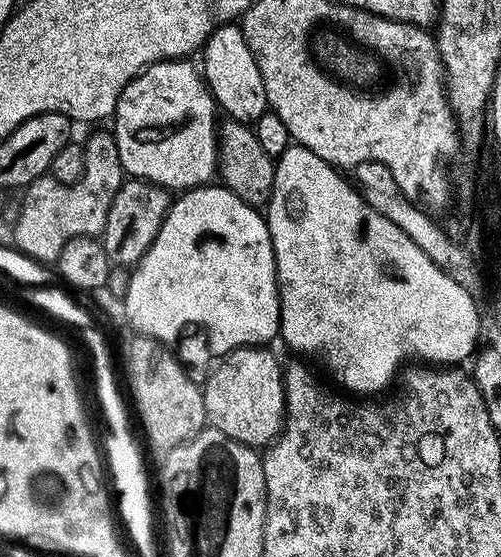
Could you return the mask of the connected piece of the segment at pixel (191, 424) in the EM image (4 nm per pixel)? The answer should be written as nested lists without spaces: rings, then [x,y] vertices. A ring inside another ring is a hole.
[[[134,333],[132,337],[121,350],[125,378],[129,381],[130,392],[133,393],[133,402],[137,405],[145,438],[158,456],[164,456],[206,429],[202,387],[193,383],[193,378],[189,375],[192,373],[168,346],[145,334]]]

